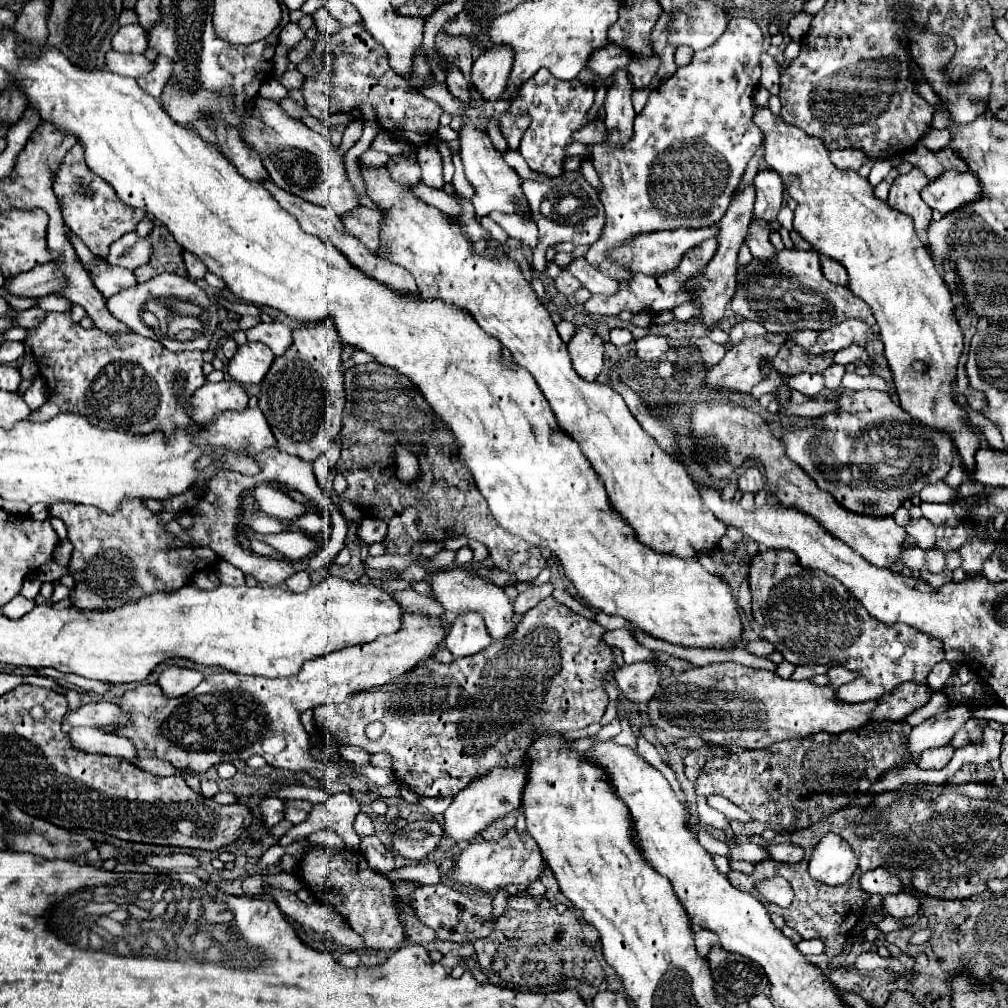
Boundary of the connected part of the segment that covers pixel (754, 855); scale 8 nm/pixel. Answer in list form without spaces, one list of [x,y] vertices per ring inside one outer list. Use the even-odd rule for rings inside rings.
[[[740,843],[740,845],[734,845],[730,849],[730,861],[752,861],[752,863],[758,863],[758,861],[764,861],[766,855],[764,851],[760,851],[760,845],[756,843]]]

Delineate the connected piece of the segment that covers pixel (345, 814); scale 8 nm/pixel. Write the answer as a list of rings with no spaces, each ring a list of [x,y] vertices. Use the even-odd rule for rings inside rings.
[[[338,793],[330,797],[326,803],[314,805],[314,811],[310,813],[310,817],[304,823],[294,825],[284,837],[280,837],[278,843],[282,847],[288,847],[294,841],[302,841],[310,833],[316,833],[320,829],[330,829],[338,837],[342,837],[348,849],[356,851],[360,847],[360,837],[356,835],[352,823],[358,811],[360,811],[360,803],[350,793]]]

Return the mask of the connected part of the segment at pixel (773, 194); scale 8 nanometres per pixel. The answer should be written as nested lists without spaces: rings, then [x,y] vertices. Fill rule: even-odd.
[[[764,169],[758,171],[754,177],[756,185],[756,203],[754,203],[754,219],[766,219],[766,221],[776,221],[776,215],[782,207],[782,179],[776,171]]]

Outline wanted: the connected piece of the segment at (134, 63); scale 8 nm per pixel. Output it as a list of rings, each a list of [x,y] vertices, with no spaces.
[[[110,51],[106,55],[106,63],[108,63],[110,71],[132,77],[132,79],[138,79],[140,75],[146,75],[154,69],[154,63],[148,61],[144,55],[130,55],[130,53],[124,55],[124,53],[116,53],[116,51]]]

